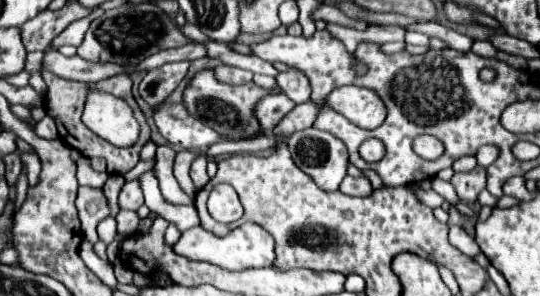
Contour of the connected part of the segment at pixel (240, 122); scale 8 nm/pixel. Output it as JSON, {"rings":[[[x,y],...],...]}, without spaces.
{"rings":[[[206,68],[206,70],[200,70],[200,72],[196,72],[192,76],[190,84],[182,92],[182,104],[192,116],[196,116],[198,120],[206,122],[220,136],[240,140],[240,138],[256,136],[260,132],[260,124],[258,124],[258,120],[254,116],[254,106],[264,94],[270,94],[270,92],[260,88],[260,86],[256,86],[254,82],[244,84],[244,86],[230,86],[230,84],[218,82],[214,78],[214,70]]]}

